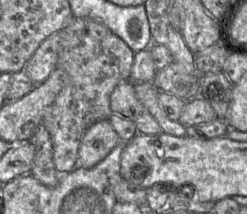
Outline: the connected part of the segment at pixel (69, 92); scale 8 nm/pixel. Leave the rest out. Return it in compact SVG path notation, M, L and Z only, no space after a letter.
M75 18L59 31L57 68L65 71L65 84L45 111L41 125L49 132L53 162L58 173L75 169L81 139L94 123L109 119L110 95L116 86L129 80L135 53L100 20Z

